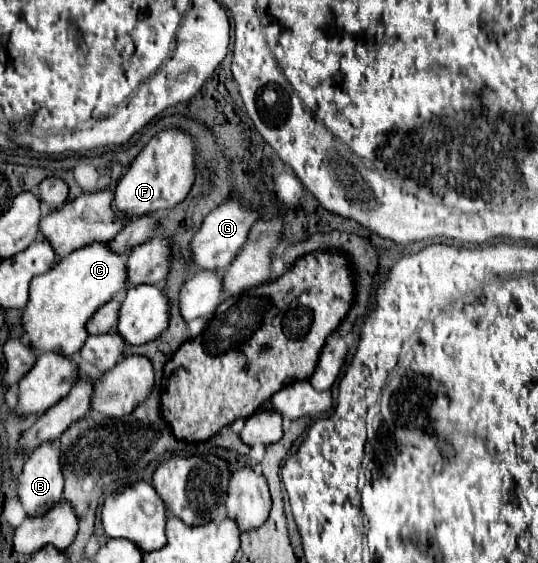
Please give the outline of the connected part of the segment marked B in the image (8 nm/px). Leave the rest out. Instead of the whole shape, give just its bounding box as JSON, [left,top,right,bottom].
[18,443,64,513]

